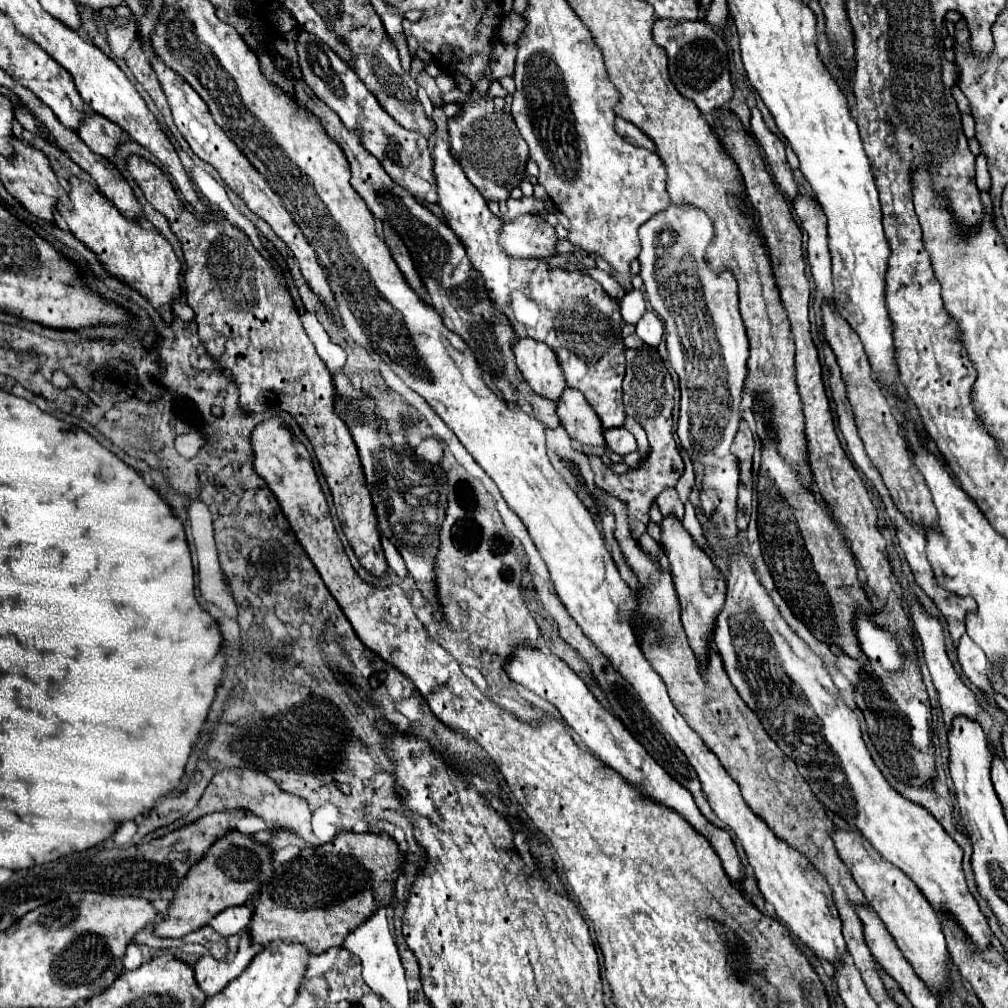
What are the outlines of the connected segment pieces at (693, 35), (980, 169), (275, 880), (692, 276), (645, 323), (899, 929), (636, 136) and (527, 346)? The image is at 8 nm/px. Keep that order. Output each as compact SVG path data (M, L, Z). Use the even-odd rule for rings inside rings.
M655 18L653 42L661 46L669 60L669 76L681 96L689 98L703 114L725 106L733 96L729 80L727 46L723 38L705 20L681 20L671 22L667 18Z
M983 153L976 157L976 185L980 191L989 192L991 177L987 168L987 158Z
M343 832L323 846L307 846L297 858L283 864L273 878L269 878L259 896L251 900L253 916L249 922L251 944L267 944L271 940L295 940L305 944L311 954L321 954L327 948L341 946L345 934L355 930L369 914L391 902L395 880L401 870L397 844L385 834L355 834Z
M669 206L667 210L655 214L639 228L641 238L641 278L645 282L645 290L653 310L665 324L667 336L667 352L671 366L679 376L681 386L681 410L677 436L681 446L689 452L691 460L699 460L705 468L701 482L701 508L709 522L719 530L721 538L729 544L737 544L737 484L739 472L735 456L729 452L737 424L741 420L739 402L743 394L743 380L747 374L747 358L749 358L749 340L745 334L745 326L739 314L739 298L737 298L737 282L733 274L727 270L723 274L713 274L705 262L705 248L713 240L713 224L703 210L695 208L679 208Z
M645 312L645 316L637 322L637 336L647 344L647 346L653 346L657 348L661 344L661 338L663 338L663 324L661 320L657 318L655 312Z
M837 828L831 834L835 848L839 852L839 858L849 868L853 880L865 894L869 906L879 914L879 918L885 922L887 930L895 938L897 946L901 948L903 956L913 964L913 970L919 974L919 978L927 984L931 992L943 992L949 986L947 976L947 942L945 934L941 930L939 916L931 908L931 904L925 900L925 896L919 892L919 888L901 872L897 866L881 858L881 854L855 830L841 830Z
M617 118L617 120L615 120L615 132L617 132L623 140L627 140L629 144L641 146L641 148L647 148L647 150L653 150L653 152L655 152L655 146L653 146L651 138L645 136L645 134L643 134L637 126L633 126L631 122L627 122L627 120L623 120L623 118Z
M517 338L513 352L517 358L517 368L533 392L557 402L557 398L561 398L563 390L567 388L567 382L553 350L547 344L531 338Z

